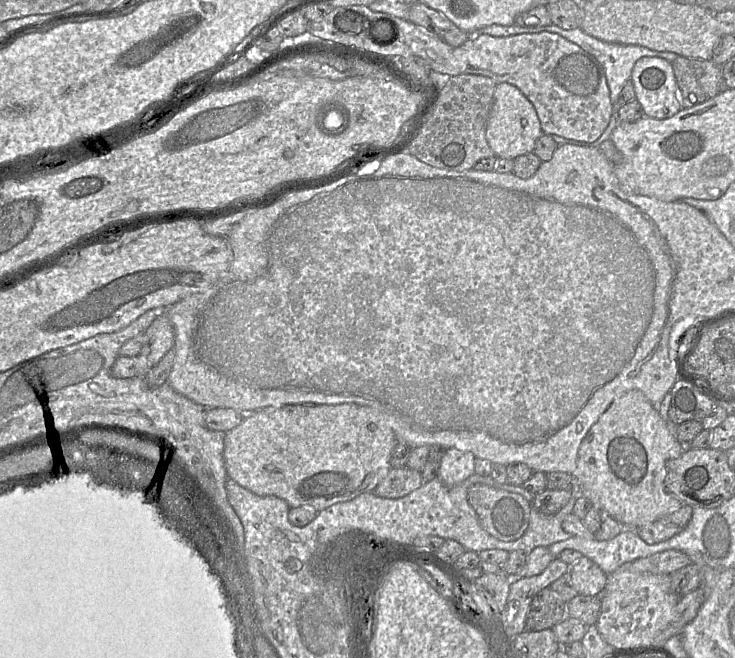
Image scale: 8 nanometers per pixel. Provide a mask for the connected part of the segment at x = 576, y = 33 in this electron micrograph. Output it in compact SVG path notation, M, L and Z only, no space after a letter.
M491 25L491 26L488 26L479 30L478 33L483 34L483 35L490 35L493 37L509 37L509 36L520 35L520 34L536 34L536 33L542 33L542 32L548 32L548 33L560 35L561 37L578 45L580 48L582 48L583 50L591 54L601 64L601 66L604 69L607 84L608 84L609 91L610 91L610 101L613 105L613 113L612 113L610 122L607 128L605 129L605 131L603 132L603 134L599 137L599 139L597 139L594 142L582 142L578 140L566 139L558 135L551 135L551 137L554 139L554 141L558 145L575 145L579 147L599 148L602 142L610 139L614 129L620 123L619 117L618 117L618 110L621 106L618 105L617 100L626 82L631 80L631 75L632 75L632 71L633 71L635 63L642 57L659 57L672 63L679 56L673 52L658 52L658 51L650 50L646 47L642 47L638 45L626 45L626 44L604 42L602 40L599 40L597 38L594 38L586 34L581 28L564 30L556 25L536 26L536 27L520 27L520 26L514 26L514 25L511 25L511 26Z

